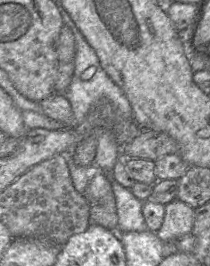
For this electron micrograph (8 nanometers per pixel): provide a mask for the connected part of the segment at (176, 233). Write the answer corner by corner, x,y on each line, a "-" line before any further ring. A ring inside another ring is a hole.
174,199
165,205
165,214
157,236
165,242
174,242
192,232
194,209
188,204

